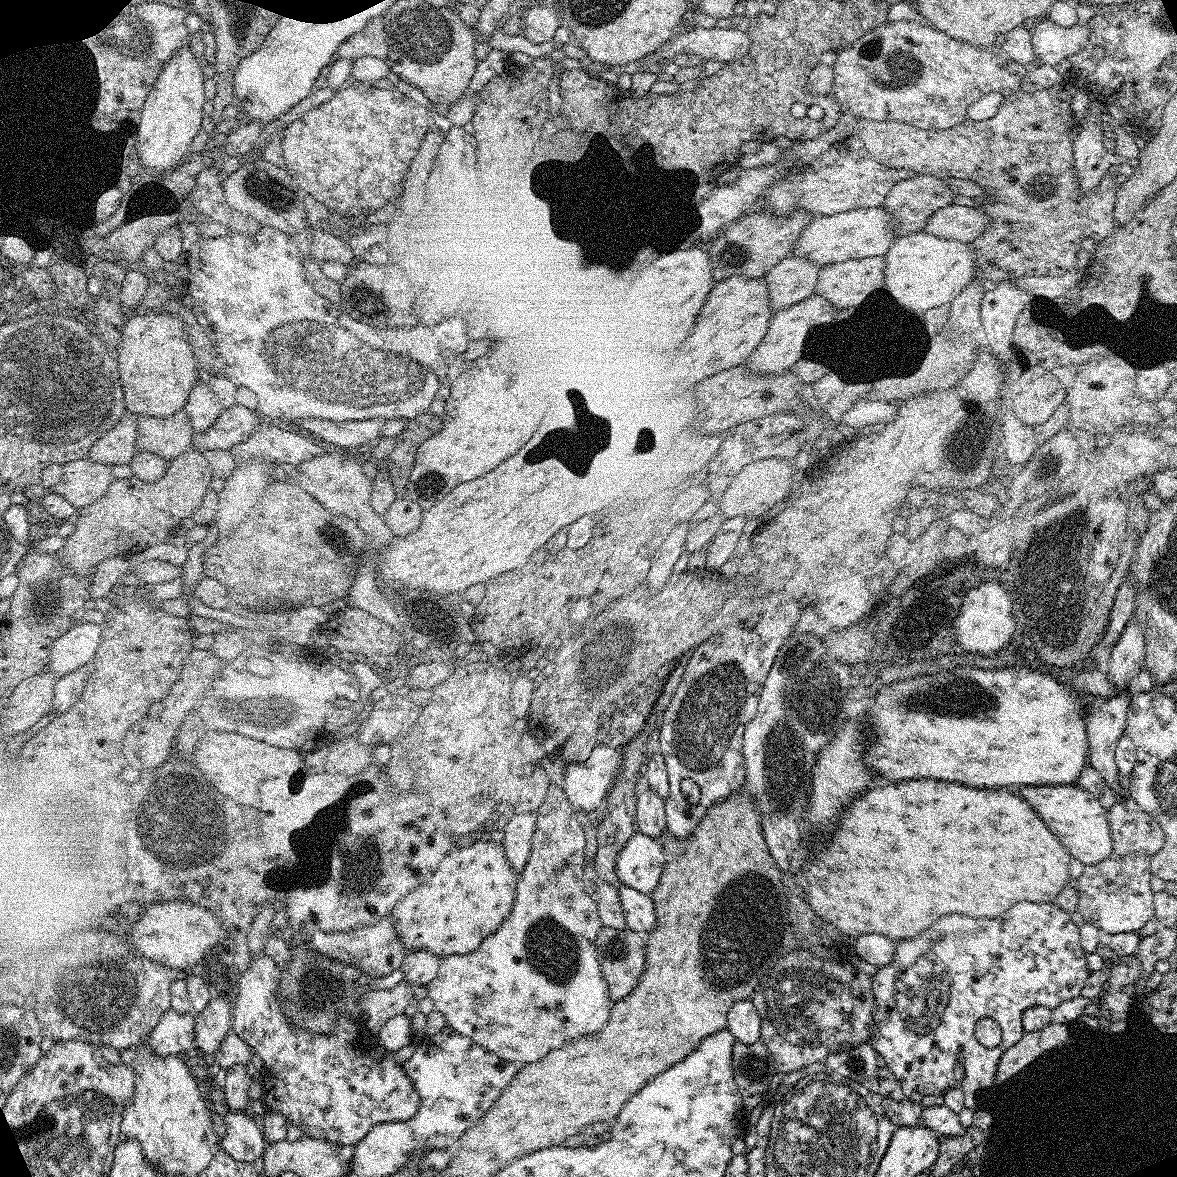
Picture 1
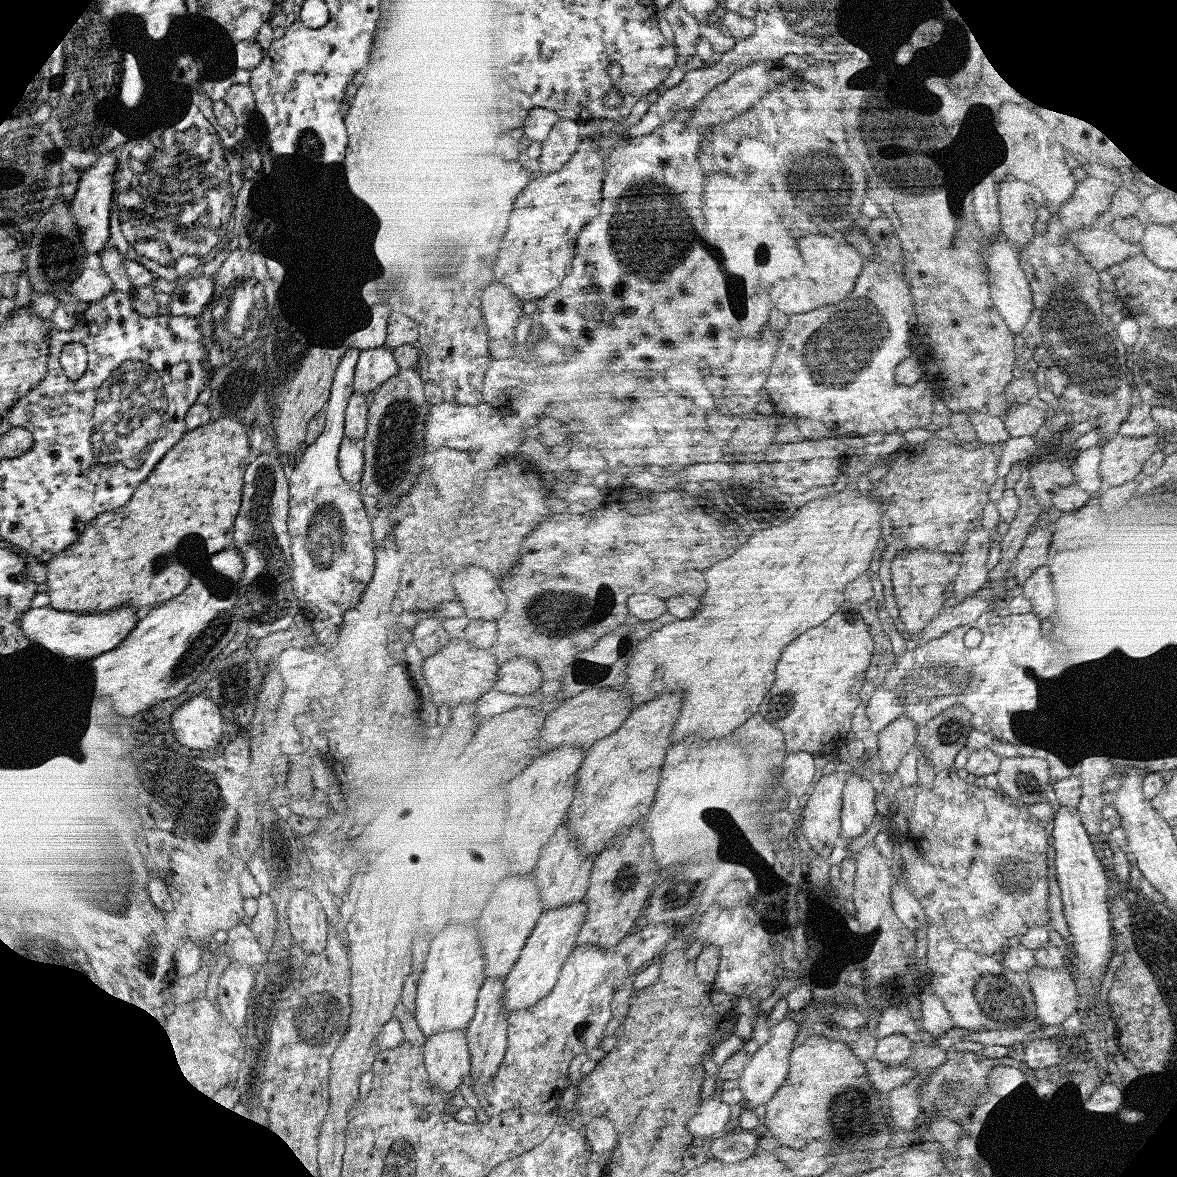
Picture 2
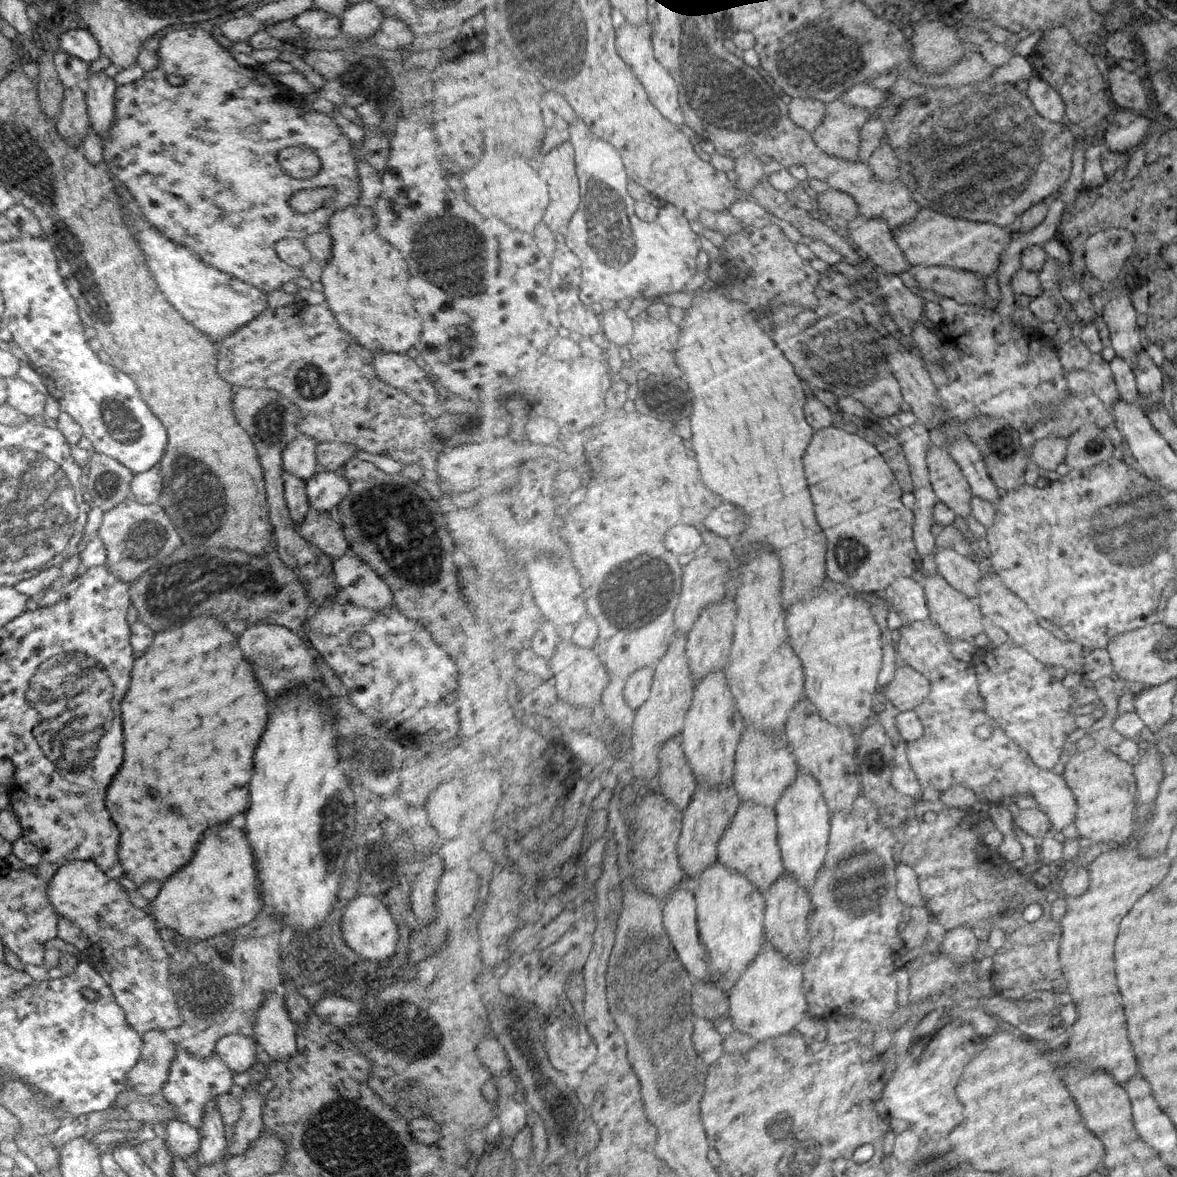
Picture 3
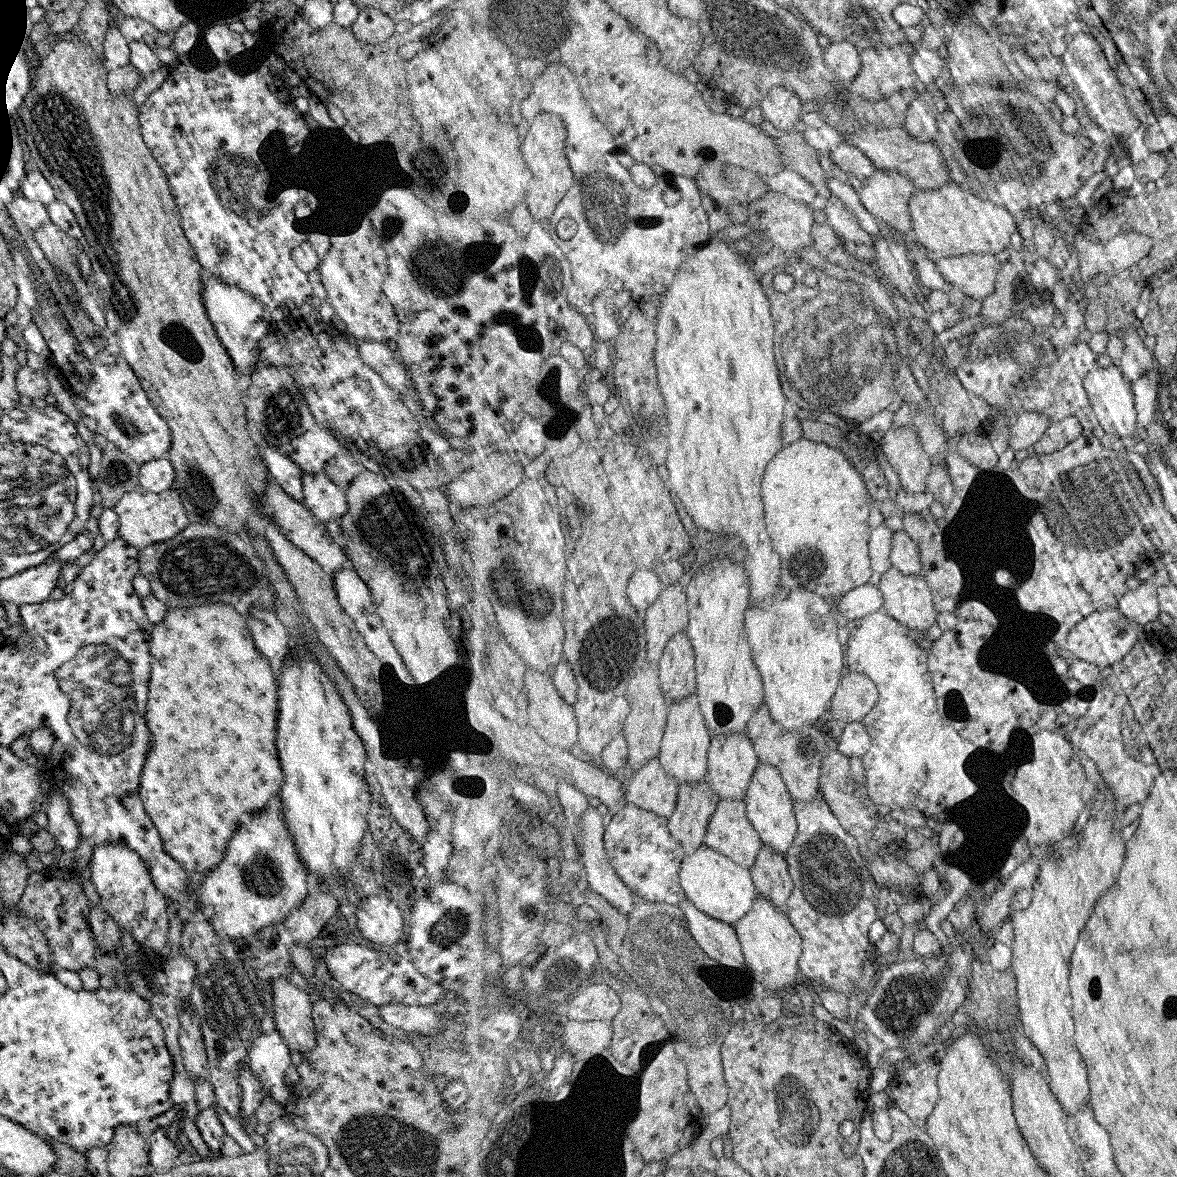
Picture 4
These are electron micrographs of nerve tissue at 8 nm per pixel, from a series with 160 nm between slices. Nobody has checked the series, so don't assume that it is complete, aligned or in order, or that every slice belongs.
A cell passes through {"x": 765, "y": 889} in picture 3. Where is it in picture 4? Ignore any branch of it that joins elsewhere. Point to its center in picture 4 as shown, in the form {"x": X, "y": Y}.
{"x": 730, "y": 831}

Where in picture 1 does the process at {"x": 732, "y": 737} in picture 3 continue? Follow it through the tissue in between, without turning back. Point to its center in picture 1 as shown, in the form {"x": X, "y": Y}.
{"x": 797, "y": 327}

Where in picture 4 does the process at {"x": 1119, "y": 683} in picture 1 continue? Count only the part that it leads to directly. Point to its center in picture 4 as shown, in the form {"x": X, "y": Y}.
{"x": 293, "y": 1018}

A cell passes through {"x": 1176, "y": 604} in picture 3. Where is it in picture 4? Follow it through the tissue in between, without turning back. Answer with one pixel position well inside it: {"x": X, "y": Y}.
{"x": 1142, "y": 604}

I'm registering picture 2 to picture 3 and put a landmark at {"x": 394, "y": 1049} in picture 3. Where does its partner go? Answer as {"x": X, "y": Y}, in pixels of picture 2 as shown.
{"x": 172, "y": 802}

